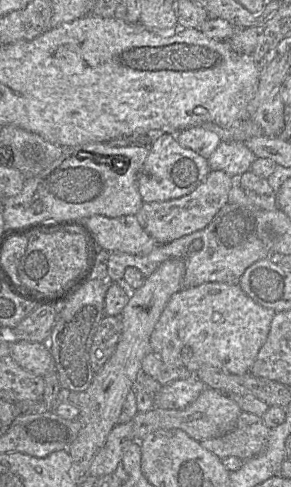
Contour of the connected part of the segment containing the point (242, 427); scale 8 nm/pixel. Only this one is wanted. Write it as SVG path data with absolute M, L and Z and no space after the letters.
M242 411L232 431L221 437L203 440L200 444L221 460L237 457L245 461L265 450L269 430L260 417Z

